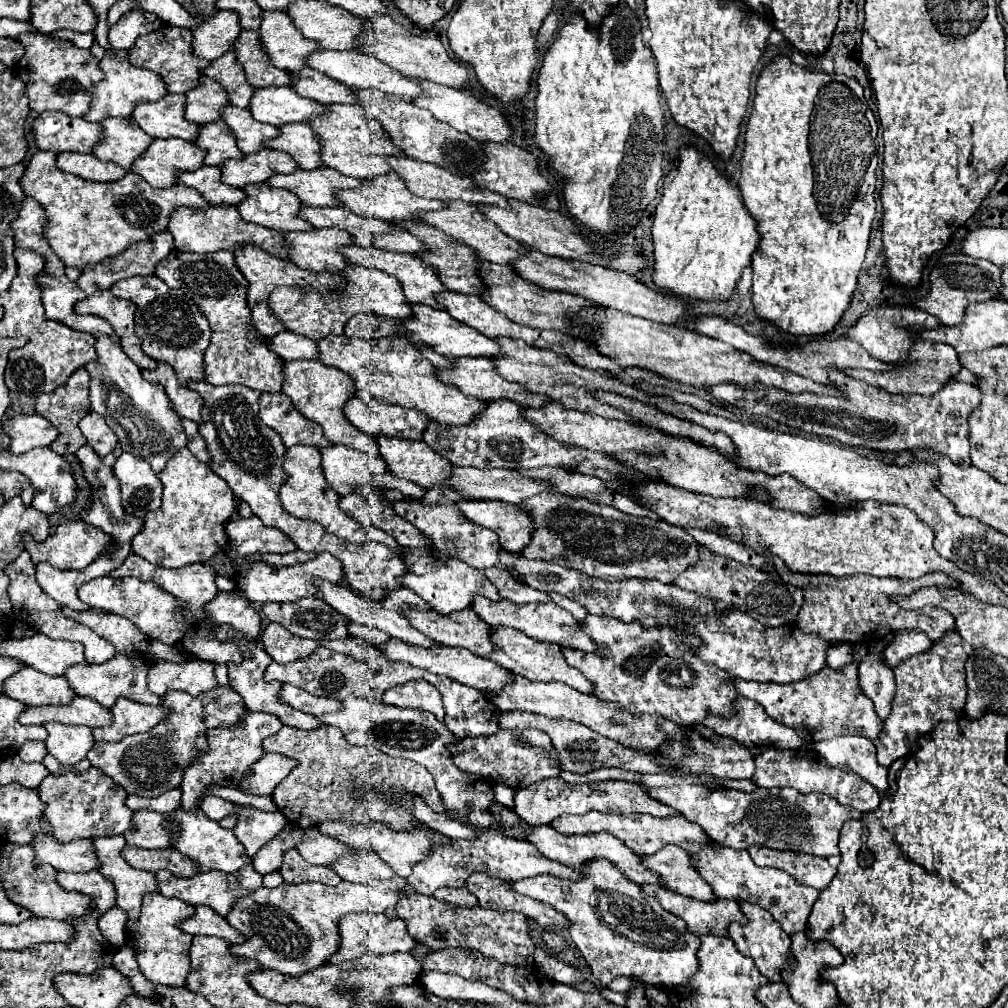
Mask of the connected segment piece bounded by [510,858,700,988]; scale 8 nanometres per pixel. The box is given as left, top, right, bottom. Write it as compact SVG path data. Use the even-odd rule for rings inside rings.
M600 858L588 860L578 870L582 872L580 880L538 874L534 878L510 882L510 886L518 894L546 902L556 912L564 914L564 918L570 924L568 930L570 930L572 942L578 946L578 950L586 958L592 976L598 982L602 982L604 986L610 986L610 982L618 976L638 976L648 986L668 986L670 988L670 986L688 984L692 972L696 972L696 968L698 968L696 948L700 946L700 942L694 934L688 934L686 924L680 918L676 918L674 914L666 912L654 898L648 898L638 884L630 882L628 878L624 878L624 874L616 872L616 868L612 868L612 864L608 864L608 860L600 860Z

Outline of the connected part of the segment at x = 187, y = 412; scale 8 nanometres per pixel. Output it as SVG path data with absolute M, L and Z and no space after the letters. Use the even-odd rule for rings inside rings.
M158 362L156 370L142 370L142 376L150 382L160 382L166 390L166 396L170 398L170 408L182 416L182 418L190 418L194 422L200 424L200 408L202 408L202 398L200 394L196 394L194 390L182 386L176 378L176 374L172 372L172 366Z

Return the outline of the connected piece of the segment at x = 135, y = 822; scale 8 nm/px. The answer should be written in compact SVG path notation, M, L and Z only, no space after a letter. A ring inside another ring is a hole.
M138 810L132 816L132 830L124 834L126 844L136 848L168 848L170 836L164 826L164 814Z

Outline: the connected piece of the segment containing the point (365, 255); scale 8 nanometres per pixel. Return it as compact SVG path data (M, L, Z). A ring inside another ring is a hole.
M350 244L350 246L344 246L340 250L340 254L352 262L352 264L362 264L362 266L370 266L370 268L378 268L378 270L384 270L386 274L394 276L400 284L402 284L402 290L404 290L404 296L410 304L426 304L426 306L432 306L432 308L442 308L434 294L436 292L442 292L446 290L444 286L440 286L440 280L436 280L436 274L432 270L432 266L424 264L422 260L414 258L412 254L400 254L400 252L384 252L384 250L378 250L378 248L364 248L364 246L358 246L358 244Z

